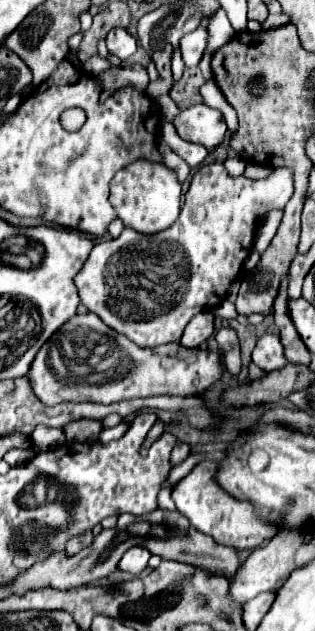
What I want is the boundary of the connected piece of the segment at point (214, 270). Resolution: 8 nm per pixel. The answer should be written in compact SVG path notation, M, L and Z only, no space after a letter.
M222 164L200 166L200 170L190 180L180 218L168 230L146 236L124 228L120 238L102 240L92 248L88 260L84 262L84 268L76 274L74 280L82 304L100 316L106 326L128 336L138 346L154 348L170 342L180 342L186 324L198 312L210 312L222 300L226 300L230 282L240 274L242 262L254 246L258 220L262 220L262 216L272 208L284 208L292 192L294 186L290 168L274 168L272 174L262 180L248 180L246 176L228 176Z

